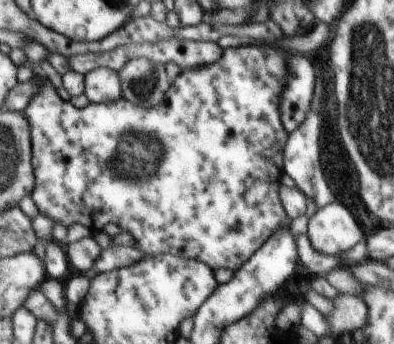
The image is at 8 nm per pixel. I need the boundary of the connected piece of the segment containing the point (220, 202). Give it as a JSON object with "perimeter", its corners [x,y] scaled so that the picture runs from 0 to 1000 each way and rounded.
{"perimeter":[[[591,131],[574,134],[563,160],[528,189],[462,203],[434,233],[416,288],[391,311],[360,311],[330,299],[312,276],[294,294],[269,299],[228,297],[213,314],[193,314],[175,294],[162,294],[137,259],[127,233],[107,233],[58,331],[74,358],[79,392],[79,477],[89,503],[89,541],[79,561],[96,613],[142,648],[175,657],[206,648],[241,689],[272,648],[294,648],[310,672],[330,677],[345,695],[345,721],[376,741],[437,738],[480,756],[503,756],[548,788],[561,776],[596,791],[609,782],[665,718],[695,674],[726,663],[739,634],[716,602],[708,555],[716,544],[711,517],[718,497],[718,439],[731,410],[731,387],[711,352],[711,276],[728,247],[734,218],[731,148],[711,148],[680,131]]]}

